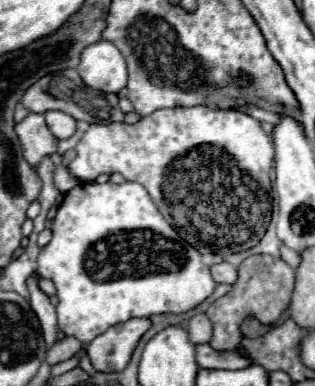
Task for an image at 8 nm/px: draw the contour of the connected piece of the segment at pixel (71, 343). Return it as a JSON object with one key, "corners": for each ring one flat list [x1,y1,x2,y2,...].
{"corners":[[63,337,59,339,49,351,47,351,47,363,49,365,55,365,55,363,61,363,69,357,73,357,79,349,81,349,81,341,77,341,75,337]]}

